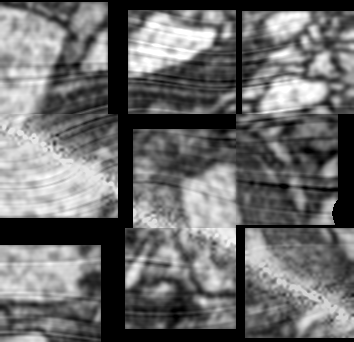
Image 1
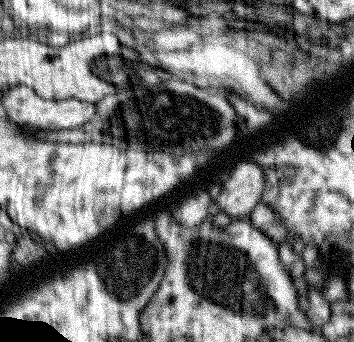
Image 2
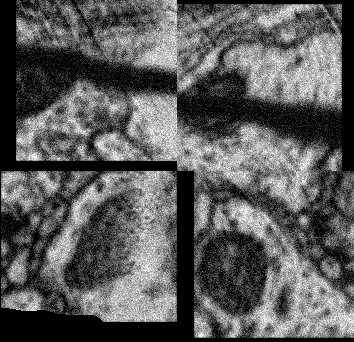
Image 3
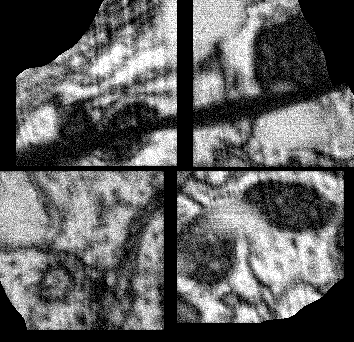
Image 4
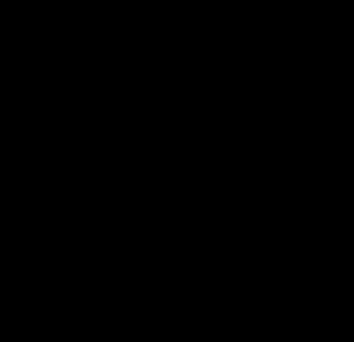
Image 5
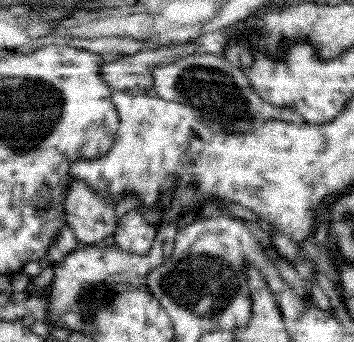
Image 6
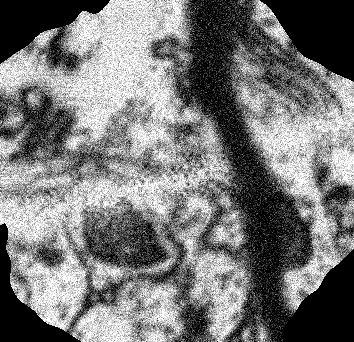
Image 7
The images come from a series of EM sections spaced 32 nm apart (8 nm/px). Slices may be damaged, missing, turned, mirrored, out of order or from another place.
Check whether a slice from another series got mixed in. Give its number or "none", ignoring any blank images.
1

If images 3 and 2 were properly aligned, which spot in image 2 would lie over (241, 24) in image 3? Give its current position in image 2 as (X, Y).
(99, 19)

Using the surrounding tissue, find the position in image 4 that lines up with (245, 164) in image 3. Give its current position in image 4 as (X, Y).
(100, 195)

